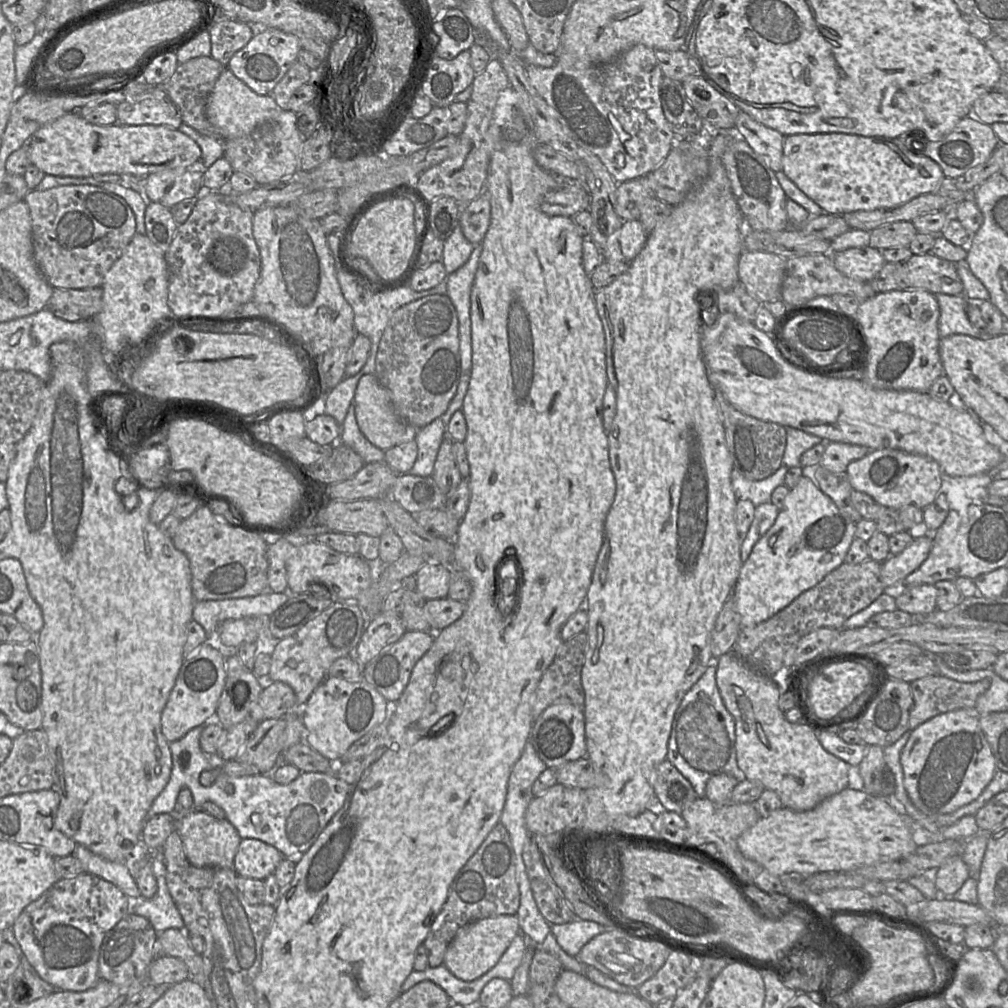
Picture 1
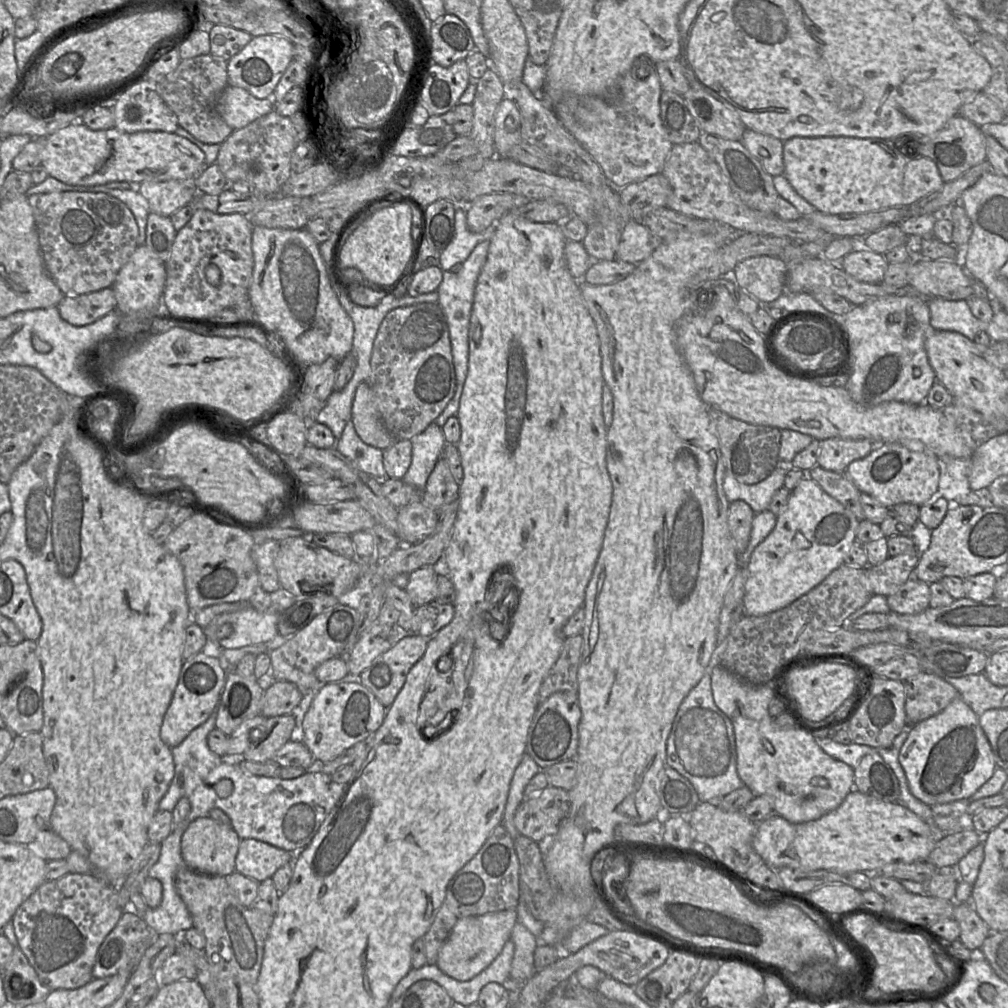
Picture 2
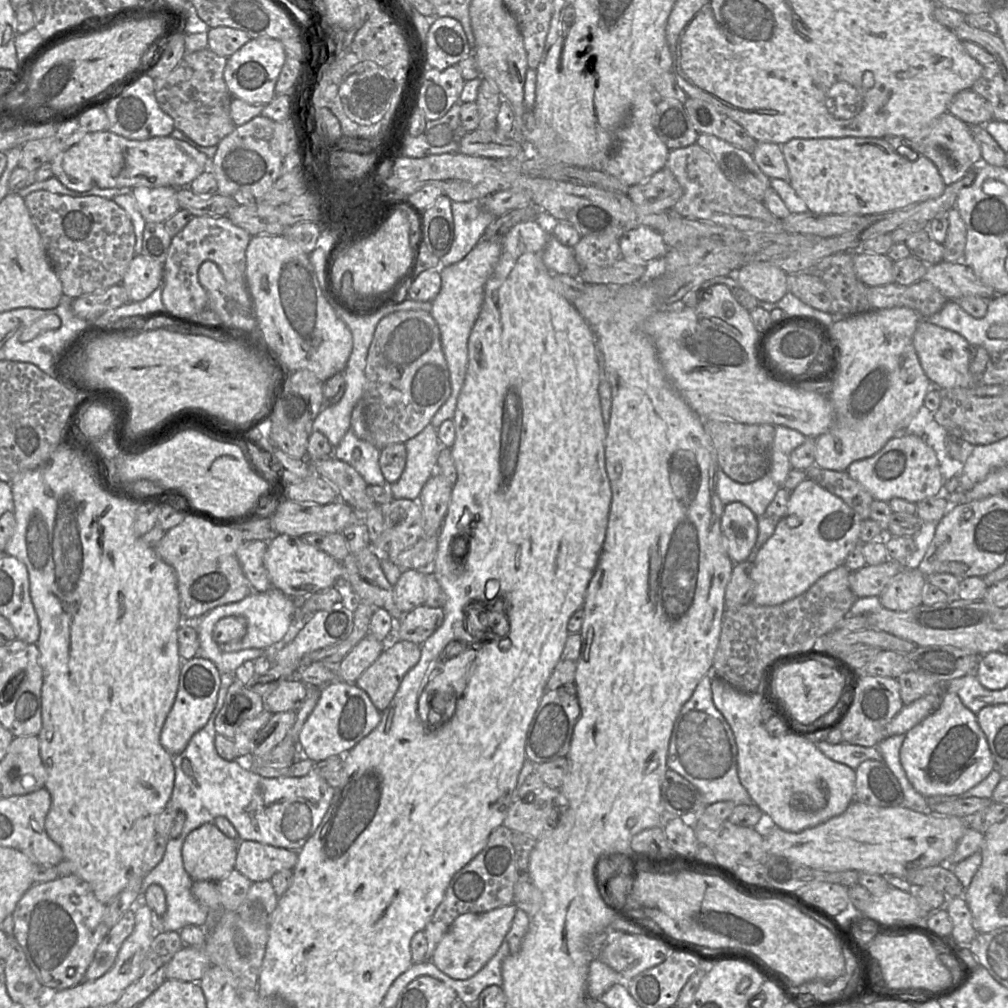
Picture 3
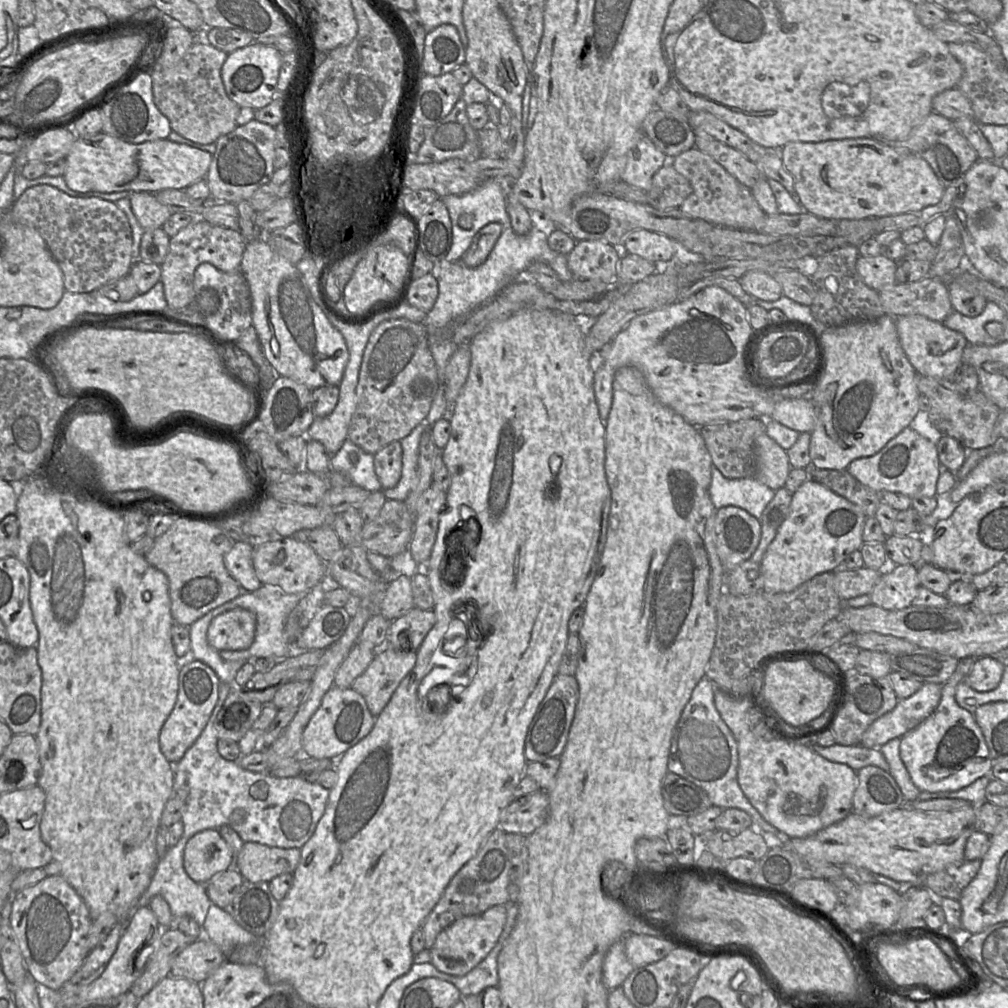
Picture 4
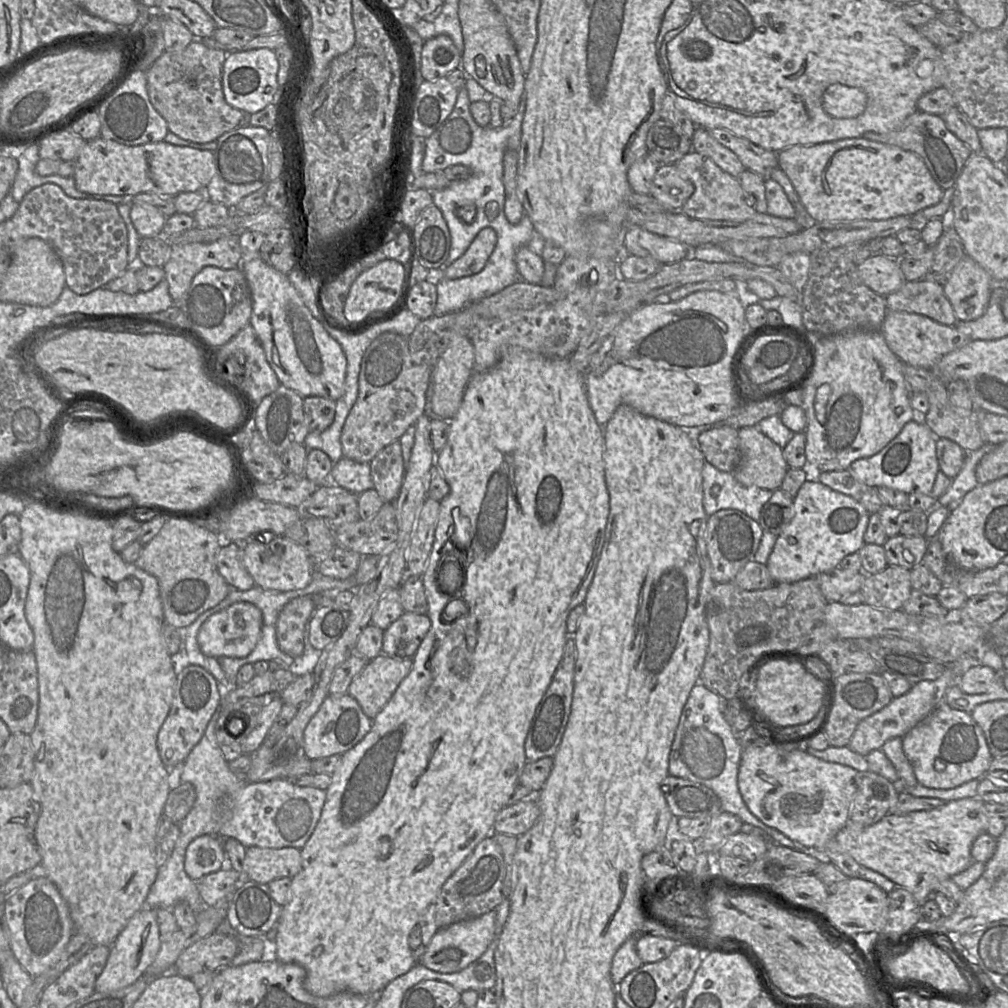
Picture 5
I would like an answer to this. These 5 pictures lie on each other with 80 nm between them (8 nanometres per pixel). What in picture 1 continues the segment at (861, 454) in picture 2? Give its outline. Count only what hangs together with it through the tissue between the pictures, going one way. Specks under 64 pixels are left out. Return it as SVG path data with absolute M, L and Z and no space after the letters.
M829 442L820 465L831 473L844 473L850 462L863 458L871 450L864 446Z

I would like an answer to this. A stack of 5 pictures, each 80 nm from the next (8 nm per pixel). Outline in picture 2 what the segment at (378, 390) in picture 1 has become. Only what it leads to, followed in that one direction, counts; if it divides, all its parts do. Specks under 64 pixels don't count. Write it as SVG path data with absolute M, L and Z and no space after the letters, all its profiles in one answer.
M361 382L356 388L351 421L357 435L367 445L385 450L395 442L383 424L374 402L374 394L367 382Z

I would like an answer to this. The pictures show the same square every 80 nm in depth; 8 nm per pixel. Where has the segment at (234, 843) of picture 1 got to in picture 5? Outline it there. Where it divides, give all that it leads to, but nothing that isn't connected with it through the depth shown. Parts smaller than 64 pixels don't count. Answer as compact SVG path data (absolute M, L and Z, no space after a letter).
M212 834L195 838L187 847L184 861L186 874L198 881L227 864L224 839Z

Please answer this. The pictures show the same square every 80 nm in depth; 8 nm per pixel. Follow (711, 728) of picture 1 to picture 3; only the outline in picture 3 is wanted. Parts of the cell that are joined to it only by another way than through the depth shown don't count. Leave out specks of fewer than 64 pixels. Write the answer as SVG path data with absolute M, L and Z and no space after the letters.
M711 672L703 676L692 696L681 708L670 737L667 768L692 783L702 794L706 805L719 801L749 805L753 801L738 777L734 734L712 699L712 678Z

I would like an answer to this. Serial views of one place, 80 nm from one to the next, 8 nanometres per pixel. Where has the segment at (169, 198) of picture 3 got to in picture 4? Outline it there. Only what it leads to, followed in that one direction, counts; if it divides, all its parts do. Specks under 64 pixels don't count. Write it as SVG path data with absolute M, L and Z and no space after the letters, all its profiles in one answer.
M134 192L130 197L133 213L144 230L160 228L172 215L150 192Z

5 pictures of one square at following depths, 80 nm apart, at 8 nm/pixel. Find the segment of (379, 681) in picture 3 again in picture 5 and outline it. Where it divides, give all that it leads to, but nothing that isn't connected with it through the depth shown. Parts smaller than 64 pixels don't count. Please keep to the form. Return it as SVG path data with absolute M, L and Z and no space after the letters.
M381 653L354 677L348 694L359 703L366 716L374 720L412 666L412 658L393 658Z

